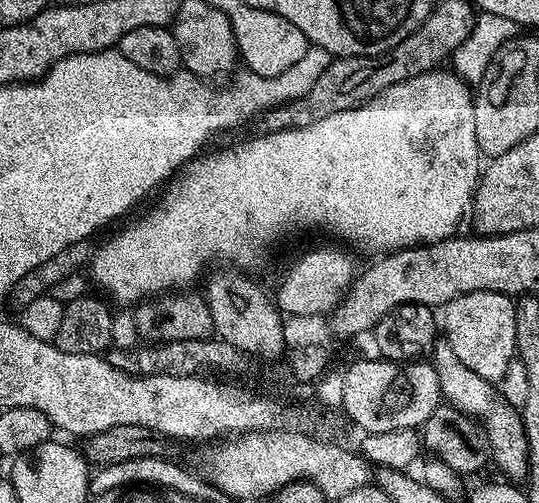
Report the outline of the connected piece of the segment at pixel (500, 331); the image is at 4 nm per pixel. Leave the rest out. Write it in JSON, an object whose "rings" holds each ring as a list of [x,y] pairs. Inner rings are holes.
{"rings":[[[477,290],[453,298],[442,309],[441,328],[447,331],[444,332],[445,339],[473,374],[481,374],[481,378],[497,382],[505,370],[509,370],[509,362],[516,359],[515,306],[516,301],[503,292]]]}

